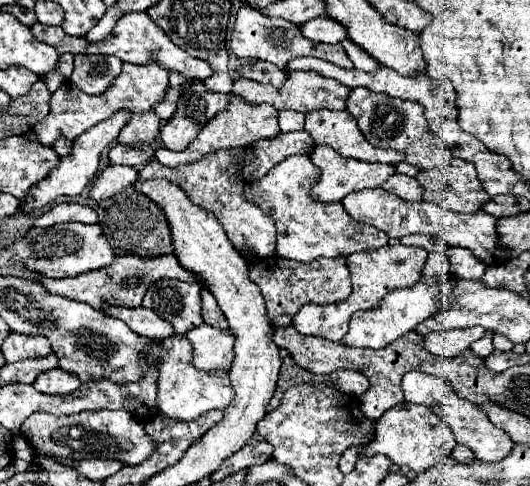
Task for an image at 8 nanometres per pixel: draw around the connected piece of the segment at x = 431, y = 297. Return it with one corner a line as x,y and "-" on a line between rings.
420,278
414,286
410,288
400,288
382,298
378,308
364,310
364,312
354,312
350,318
350,328
346,336
342,338
342,344
354,346
354,348
382,348
400,338
402,334
414,330
422,320
430,318
438,308
442,306
442,290
436,278

